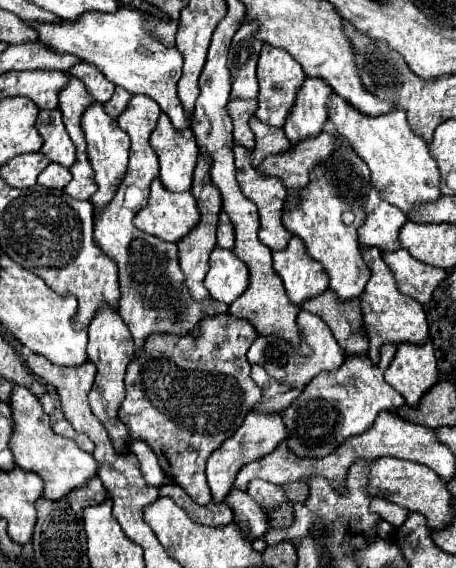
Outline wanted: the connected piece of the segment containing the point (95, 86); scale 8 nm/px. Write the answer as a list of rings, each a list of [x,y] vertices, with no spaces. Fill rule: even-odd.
[[[78,62],[78,66],[72,66],[72,68],[68,70],[68,74],[80,78],[80,80],[84,82],[84,86],[88,88],[88,92],[90,92],[100,104],[104,104],[106,100],[110,100],[112,94],[114,94],[114,88],[116,88],[116,86],[114,86],[110,80],[106,80],[106,76],[104,76],[102,72],[98,72],[94,66],[90,66],[90,64],[86,64],[86,62]]]

